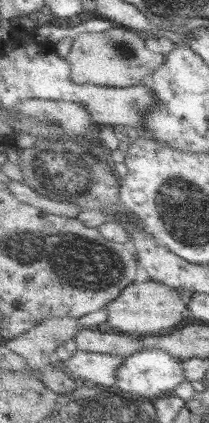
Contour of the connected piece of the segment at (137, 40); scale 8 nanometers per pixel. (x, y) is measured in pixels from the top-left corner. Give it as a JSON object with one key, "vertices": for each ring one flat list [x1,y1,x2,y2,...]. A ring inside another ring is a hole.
{"vertices":[[121,26,103,31,102,33,80,33,73,37,71,52,66,56,66,60,72,65,71,80,77,84,95,84,103,87,134,87,141,86,152,77,157,76,157,72,164,68,166,56,151,51,144,43,144,37,132,30]]}

